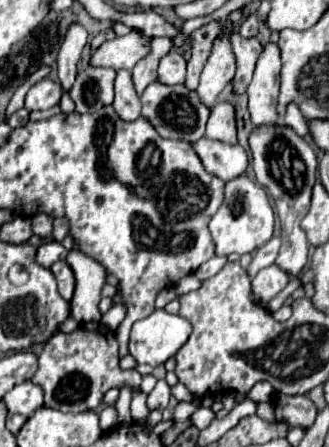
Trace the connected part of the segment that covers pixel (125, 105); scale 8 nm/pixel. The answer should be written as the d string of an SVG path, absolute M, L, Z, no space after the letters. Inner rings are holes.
M126 70L116 72L112 108L118 112L122 120L136 120L140 116L140 98L136 96L130 72Z

